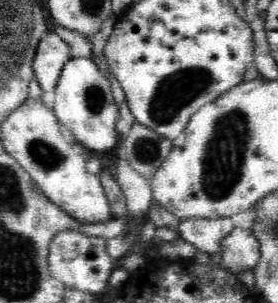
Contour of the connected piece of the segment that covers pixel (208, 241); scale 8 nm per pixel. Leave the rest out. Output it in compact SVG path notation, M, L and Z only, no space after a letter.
M188 217L179 222L181 239L210 256L222 256L222 240L235 230L233 218Z

